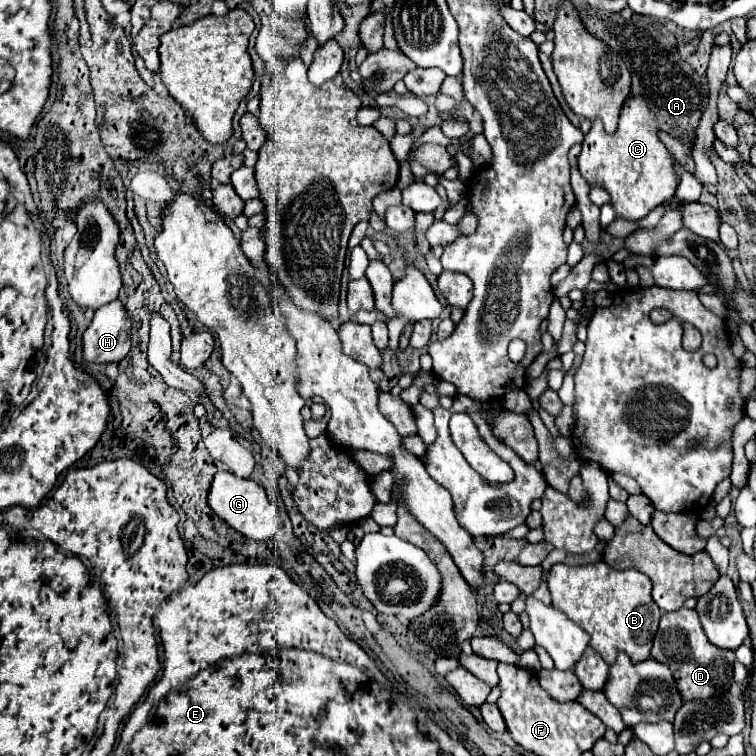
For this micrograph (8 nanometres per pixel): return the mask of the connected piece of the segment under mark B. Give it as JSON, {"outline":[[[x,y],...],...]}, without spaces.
{"outline":[[[603,561],[589,565],[557,563],[547,575],[547,585],[553,607],[565,611],[569,619],[585,627],[591,635],[589,647],[593,647],[609,665],[617,657],[617,651],[625,651],[633,663],[649,659],[661,611],[651,597],[651,581],[641,575],[641,571],[617,571]]]}

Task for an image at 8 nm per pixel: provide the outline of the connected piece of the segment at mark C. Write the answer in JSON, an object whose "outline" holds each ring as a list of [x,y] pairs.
{"outline":[[[629,97],[613,135],[605,133],[601,121],[593,121],[591,131],[585,135],[579,155],[579,173],[591,187],[601,187],[611,195],[611,205],[619,219],[639,221],[675,195],[677,177],[673,173],[673,157],[659,141],[657,131],[659,125],[645,101],[641,101],[641,97]]]}

